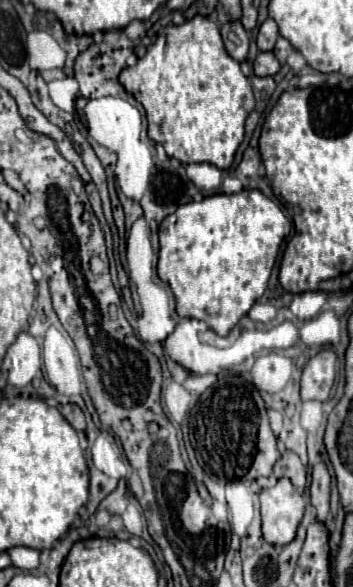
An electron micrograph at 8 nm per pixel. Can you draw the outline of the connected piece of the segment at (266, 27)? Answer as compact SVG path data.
M266 18L258 30L258 38L256 38L256 44L258 48L264 52L264 50L272 50L274 44L276 44L276 38L278 38L278 26L272 18Z

